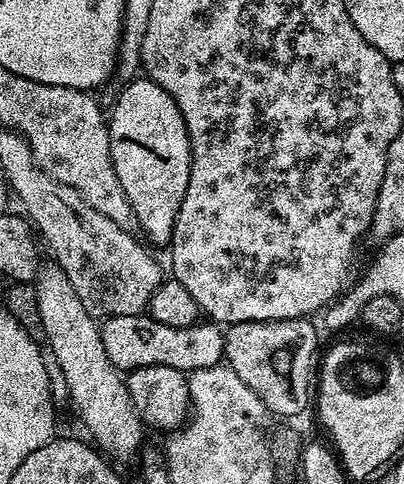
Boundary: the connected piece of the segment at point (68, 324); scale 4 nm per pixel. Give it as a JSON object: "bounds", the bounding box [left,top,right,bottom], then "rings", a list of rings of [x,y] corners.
{"bounds":[33,264,144,459],"rings":[[[46,264],[39,269],[33,288],[40,304],[42,338],[55,354],[60,372],[64,372],[70,393],[69,405],[78,409],[93,445],[111,459],[137,455],[143,449],[144,423],[128,396],[123,371],[117,370],[112,360],[108,360],[108,352],[104,352],[99,319],[91,316],[84,304],[80,304],[72,280],[68,280],[66,273],[56,264]]]}

